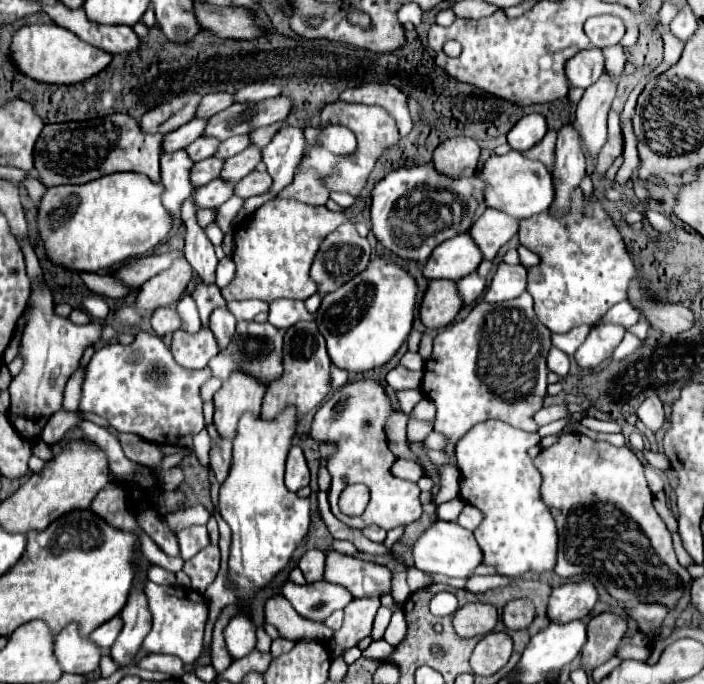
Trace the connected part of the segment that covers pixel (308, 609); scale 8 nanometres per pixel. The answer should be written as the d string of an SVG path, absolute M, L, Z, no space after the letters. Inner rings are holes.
M286 581L282 587L282 595L302 617L320 623L330 613L334 613L336 609L344 609L354 599L346 587L330 581L318 581L310 585L296 585L292 581Z

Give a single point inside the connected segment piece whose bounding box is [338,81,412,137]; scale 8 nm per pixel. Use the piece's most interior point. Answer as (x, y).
(374, 93)

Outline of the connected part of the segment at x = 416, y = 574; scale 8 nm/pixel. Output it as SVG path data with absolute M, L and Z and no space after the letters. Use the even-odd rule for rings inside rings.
M408 568L407 570L407 584L411 593L425 587L426 585L432 584L432 578L430 575L416 569Z

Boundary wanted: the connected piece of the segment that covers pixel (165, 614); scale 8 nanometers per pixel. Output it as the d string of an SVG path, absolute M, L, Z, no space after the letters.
M152 581L146 583L144 589L150 611L152 611L152 629L146 635L142 643L144 653L168 653L180 657L184 663L194 663L202 653L202 639L204 639L204 627L208 619L208 605L194 589L180 587L180 585L156 585Z

